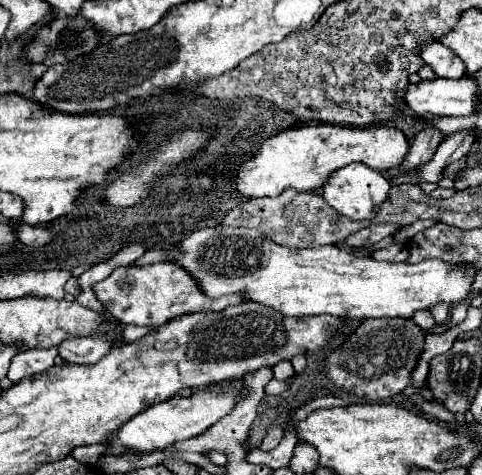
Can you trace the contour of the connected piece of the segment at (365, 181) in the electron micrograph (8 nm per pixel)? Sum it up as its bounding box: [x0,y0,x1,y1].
[323,163,391,221]

